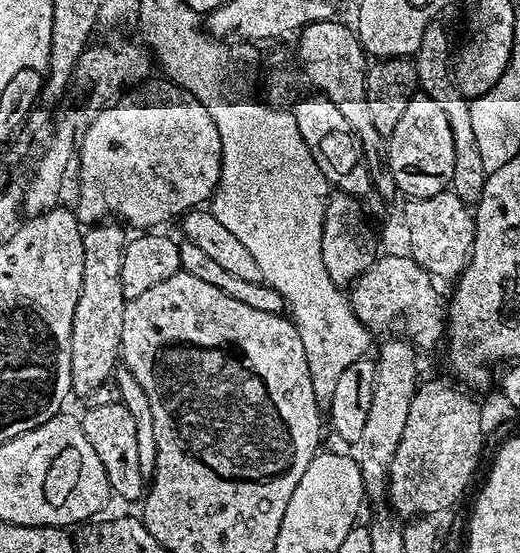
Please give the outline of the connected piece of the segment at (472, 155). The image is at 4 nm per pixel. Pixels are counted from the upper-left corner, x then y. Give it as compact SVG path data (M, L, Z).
M432 21L423 31L423 38L418 50L414 53L413 62L417 69L418 88L422 94L437 101L445 111L453 135L453 175L451 190L464 203L473 205L483 195L484 181L487 172L481 164L480 150L477 148L476 134L473 132L470 102L456 89L451 66L451 51L449 53L449 37L439 21Z

